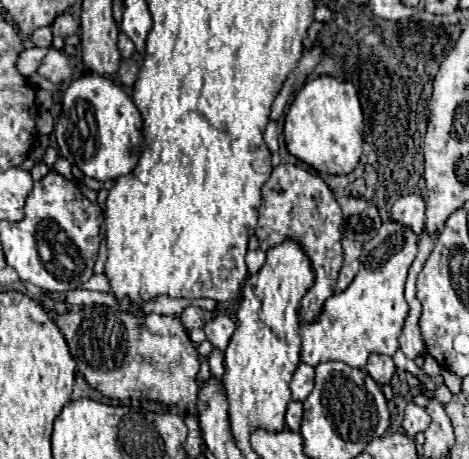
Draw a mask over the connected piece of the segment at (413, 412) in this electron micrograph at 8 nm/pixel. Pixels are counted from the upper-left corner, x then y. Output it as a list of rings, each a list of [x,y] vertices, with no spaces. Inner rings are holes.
[[[408,403],[404,409],[404,421],[402,427],[408,437],[414,437],[420,431],[426,431],[430,425],[430,415],[424,411],[424,407],[418,407],[414,403]]]

